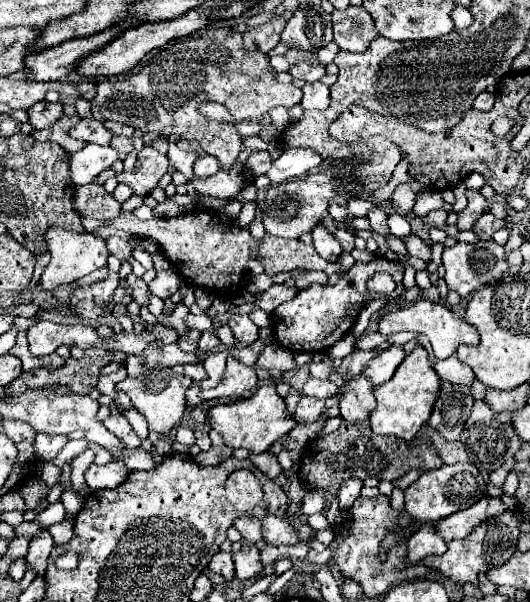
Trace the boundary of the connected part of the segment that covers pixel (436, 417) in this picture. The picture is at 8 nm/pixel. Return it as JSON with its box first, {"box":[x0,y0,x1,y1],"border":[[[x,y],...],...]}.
{"box":[428,380,474,440],"border":[[[442,380],[428,426],[438,430],[446,440],[458,440],[458,434],[470,416],[472,404],[474,398],[472,388],[468,384],[458,386],[448,380]]]}

